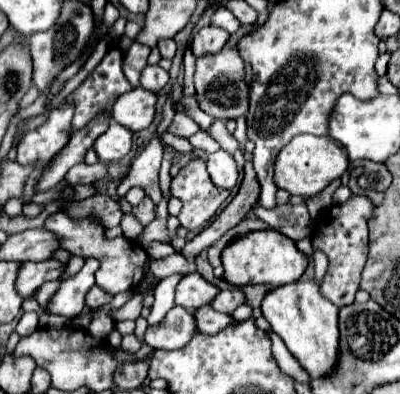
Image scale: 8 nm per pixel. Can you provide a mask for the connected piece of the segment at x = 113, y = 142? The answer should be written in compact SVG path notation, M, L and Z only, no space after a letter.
M111 123L111 127L95 141L93 149L99 161L103 163L121 161L131 151L131 141L133 141L133 133L127 127L119 123Z

